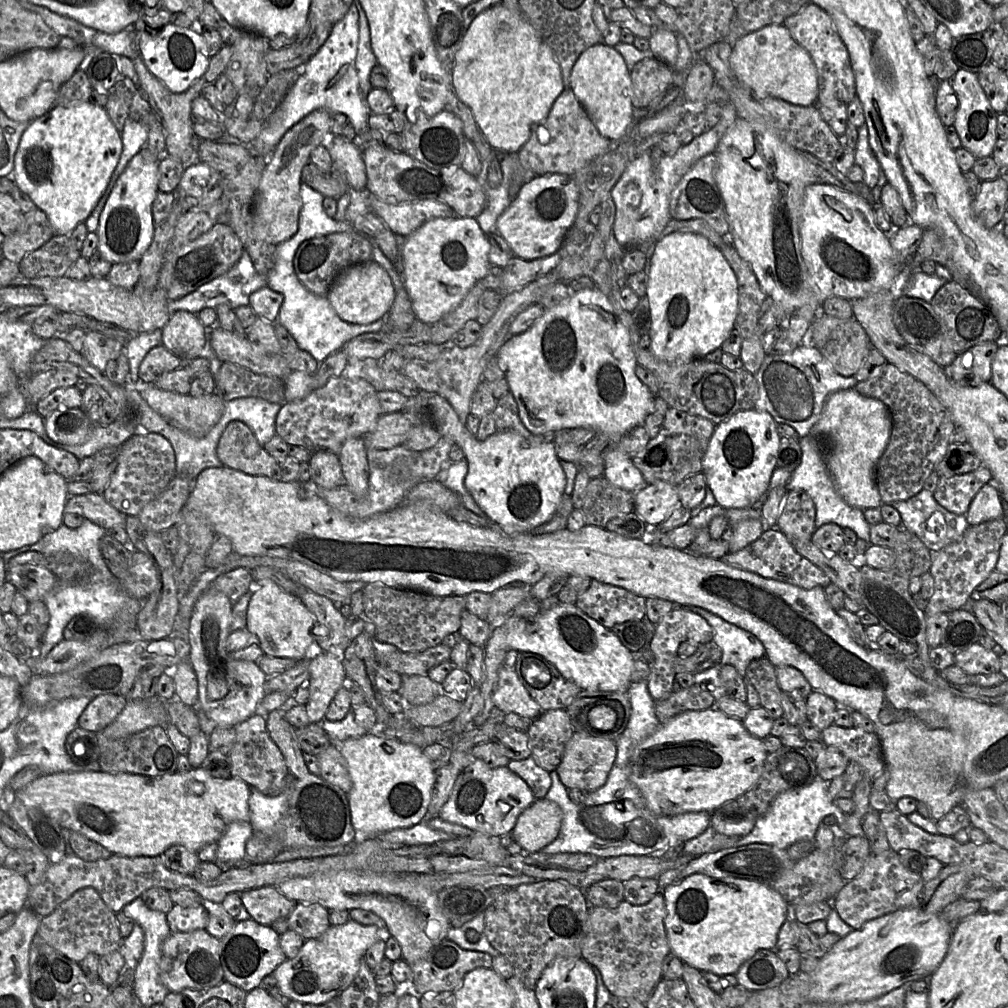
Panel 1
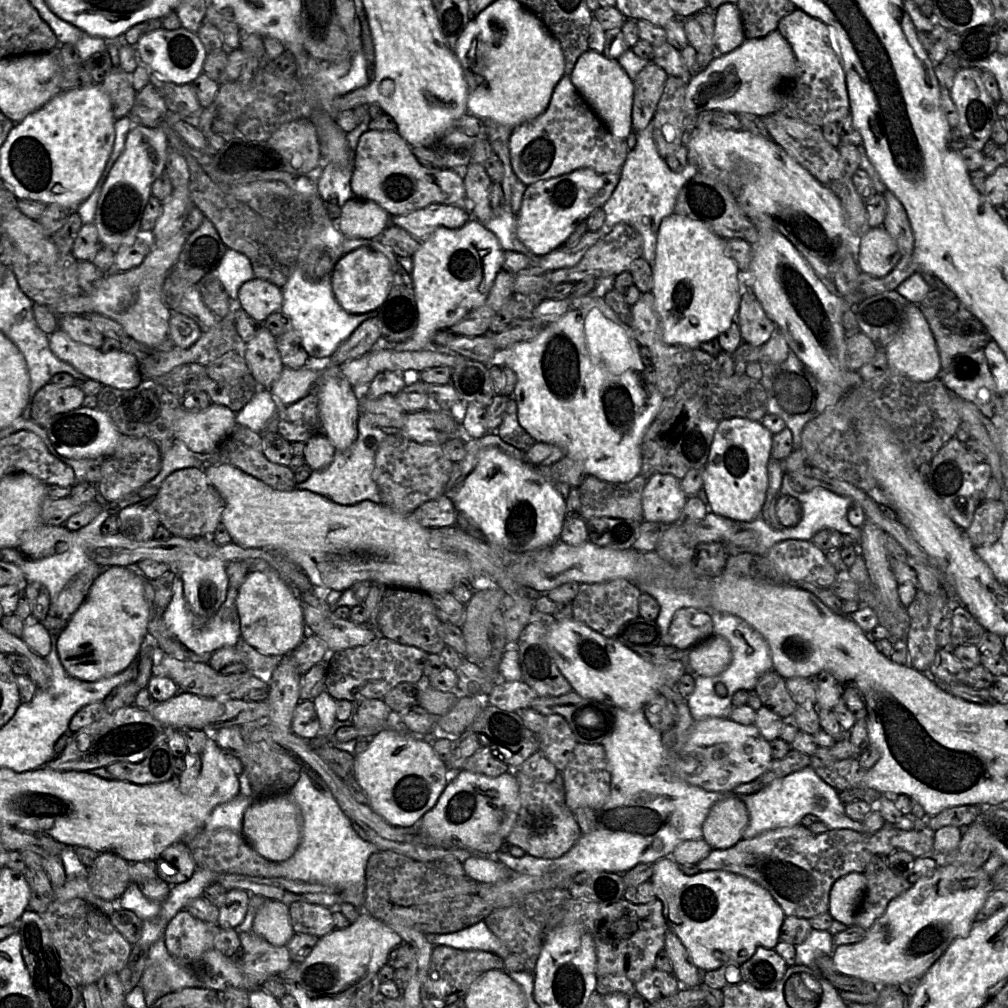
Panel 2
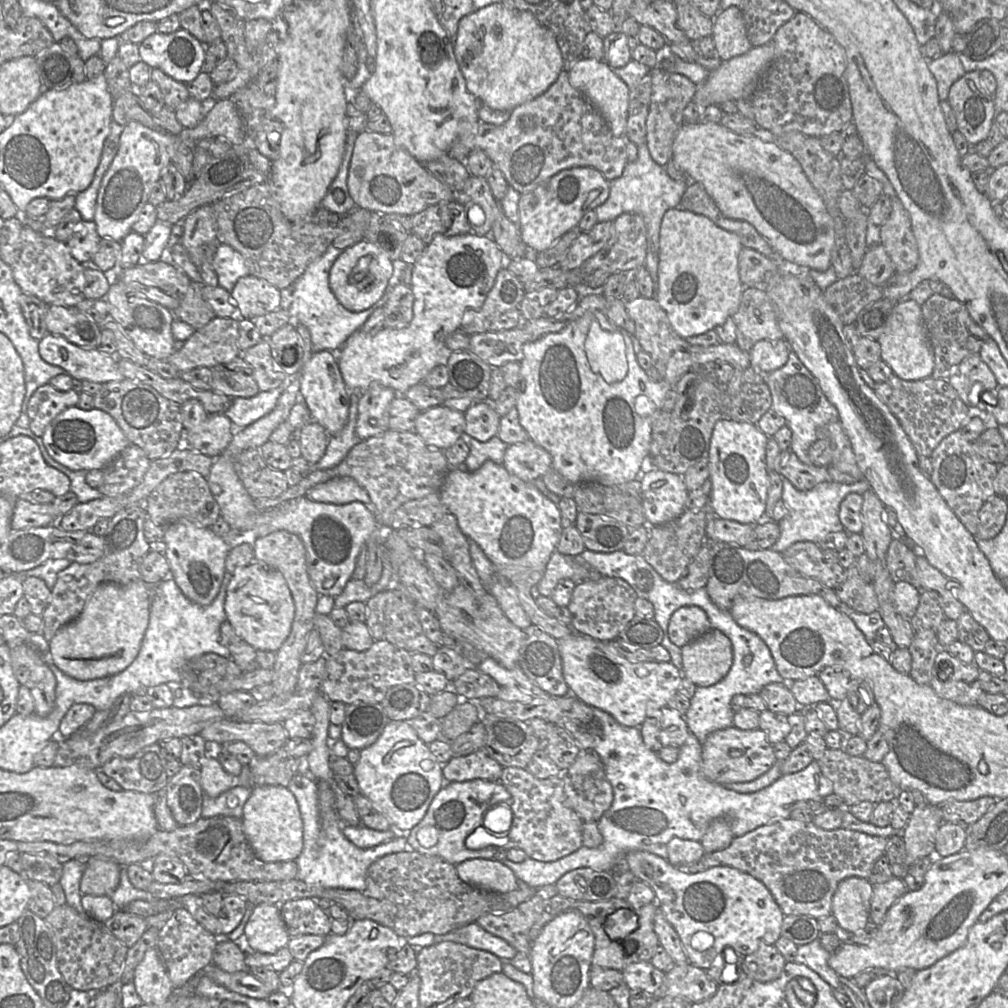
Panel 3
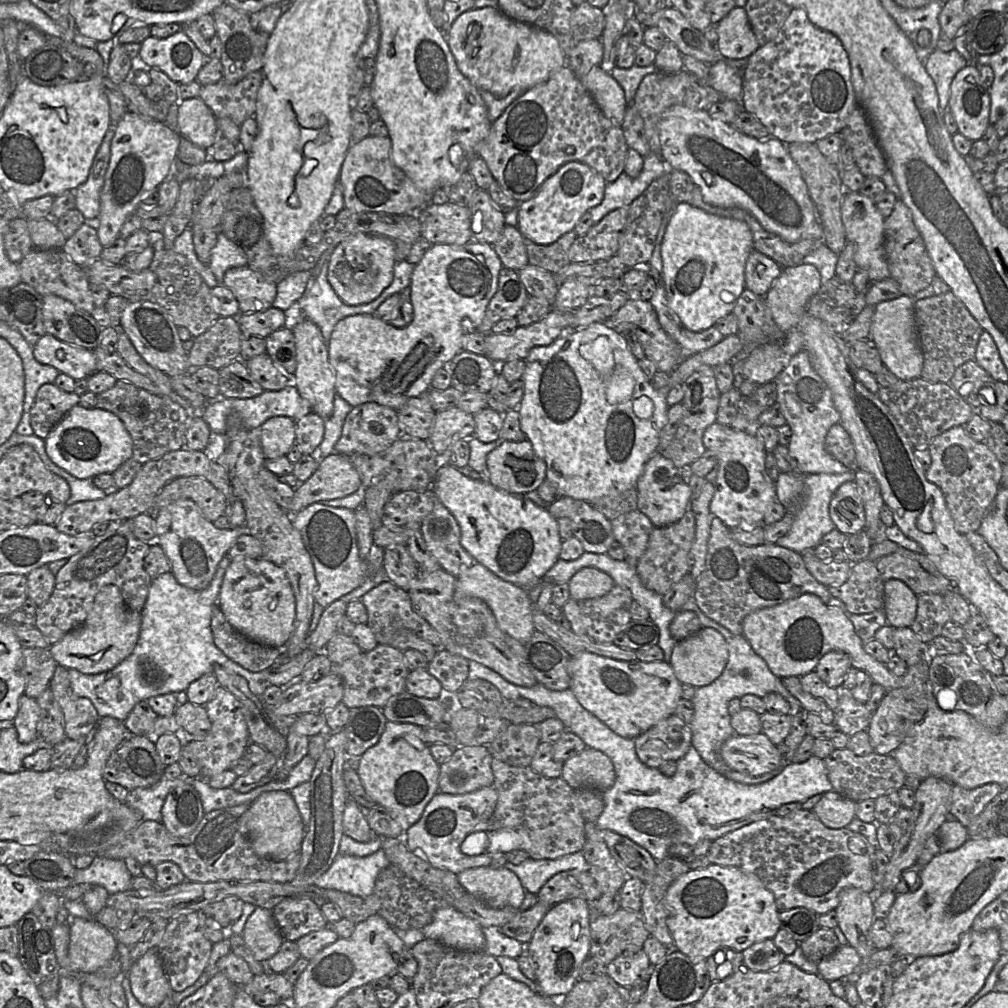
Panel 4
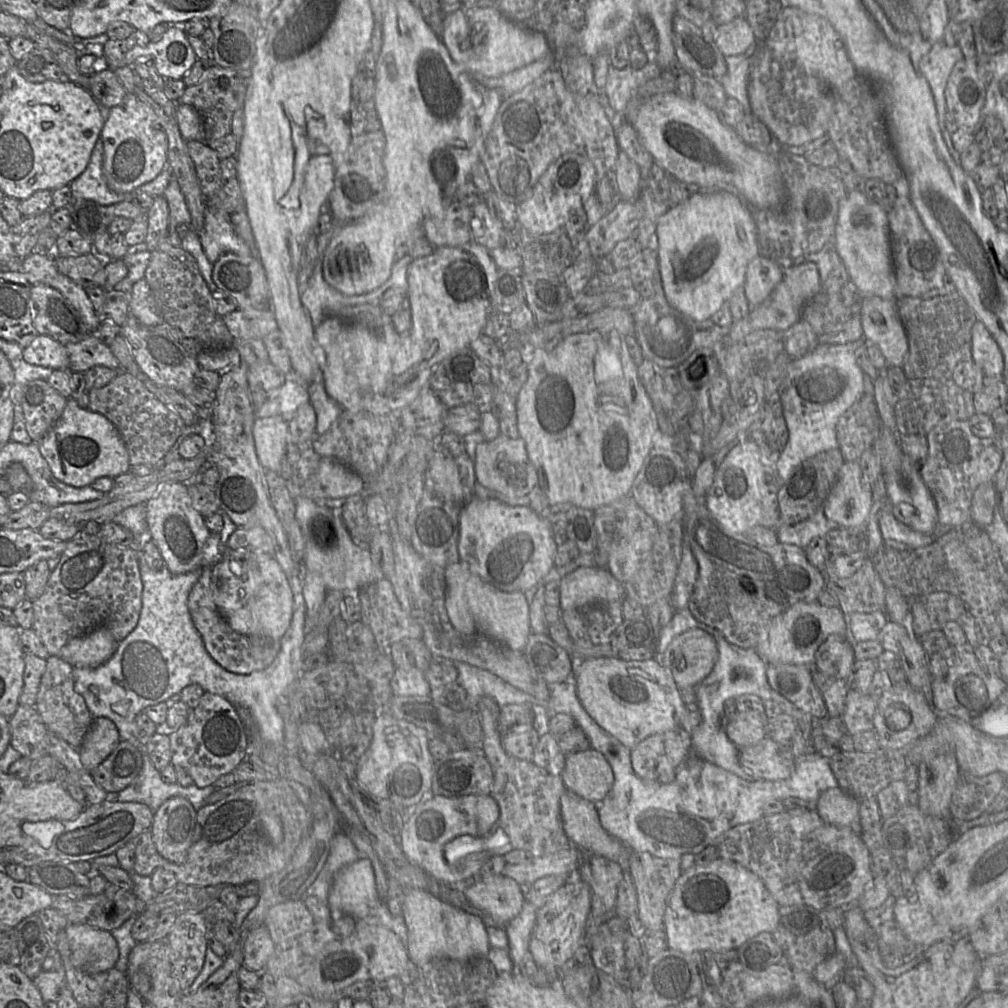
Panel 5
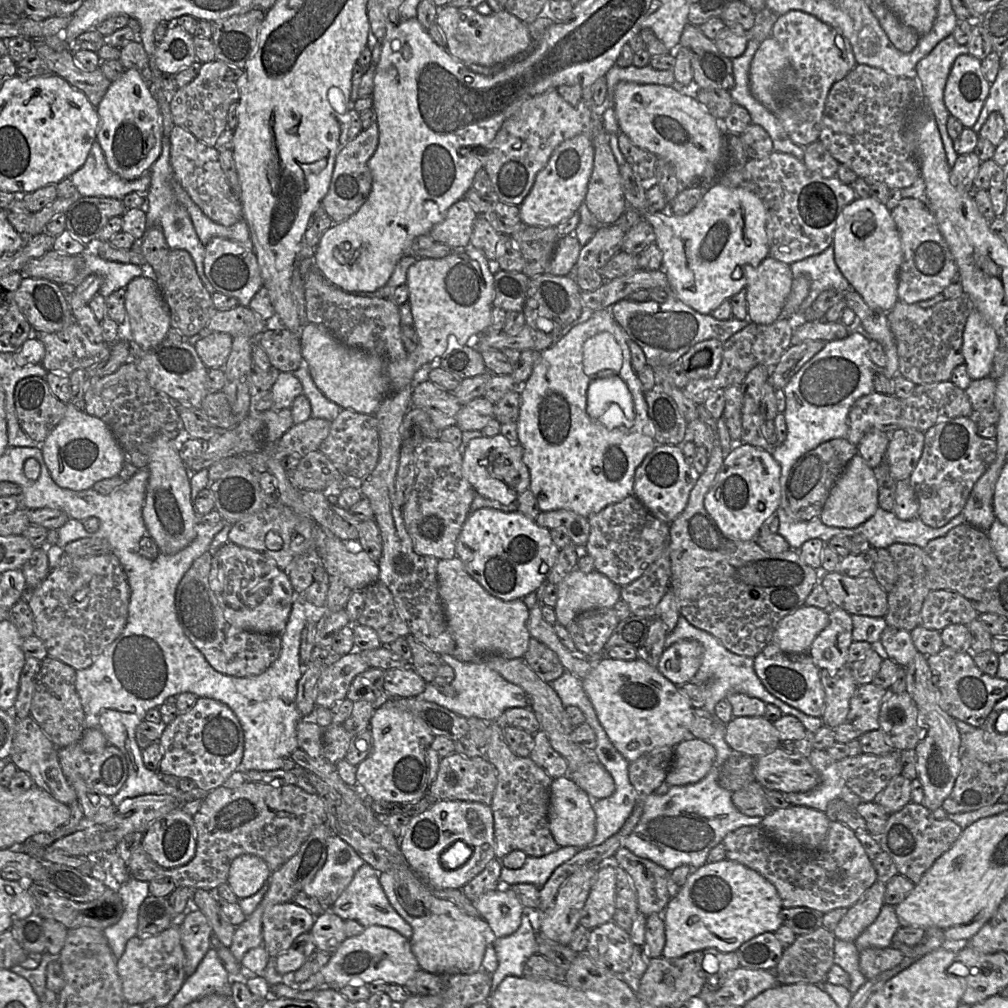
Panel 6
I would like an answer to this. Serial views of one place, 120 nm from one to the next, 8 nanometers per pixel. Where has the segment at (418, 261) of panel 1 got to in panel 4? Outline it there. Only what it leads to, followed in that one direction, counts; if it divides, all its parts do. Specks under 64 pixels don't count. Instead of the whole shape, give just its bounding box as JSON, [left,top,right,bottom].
[327,240,502,411]

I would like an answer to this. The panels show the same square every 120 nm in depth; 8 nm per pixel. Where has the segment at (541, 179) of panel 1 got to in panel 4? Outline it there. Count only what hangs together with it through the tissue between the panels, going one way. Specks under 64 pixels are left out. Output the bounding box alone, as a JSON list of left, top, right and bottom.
[518,161,606,245]

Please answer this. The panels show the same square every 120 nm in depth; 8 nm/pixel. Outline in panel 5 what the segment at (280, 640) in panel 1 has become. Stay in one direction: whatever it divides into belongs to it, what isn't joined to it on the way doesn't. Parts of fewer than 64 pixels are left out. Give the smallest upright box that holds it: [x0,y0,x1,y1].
[211,547,294,641]

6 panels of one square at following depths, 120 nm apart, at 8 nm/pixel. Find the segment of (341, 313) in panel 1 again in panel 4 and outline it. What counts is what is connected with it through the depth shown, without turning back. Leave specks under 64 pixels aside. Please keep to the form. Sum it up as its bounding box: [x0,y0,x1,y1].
[327,233,395,305]

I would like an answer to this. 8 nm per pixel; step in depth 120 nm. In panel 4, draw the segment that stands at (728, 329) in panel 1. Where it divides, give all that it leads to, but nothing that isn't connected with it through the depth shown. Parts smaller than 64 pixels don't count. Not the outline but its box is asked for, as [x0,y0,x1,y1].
[660,202,754,330]

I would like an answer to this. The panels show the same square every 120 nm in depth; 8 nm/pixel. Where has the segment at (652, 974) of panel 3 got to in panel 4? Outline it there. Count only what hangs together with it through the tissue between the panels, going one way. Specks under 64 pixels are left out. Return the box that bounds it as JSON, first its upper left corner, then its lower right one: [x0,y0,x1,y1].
[606,949,654,987]

